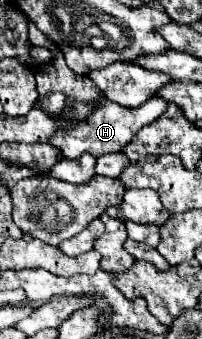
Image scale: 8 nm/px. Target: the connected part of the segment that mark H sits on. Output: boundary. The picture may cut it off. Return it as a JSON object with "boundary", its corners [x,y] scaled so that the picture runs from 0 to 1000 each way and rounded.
{"boundary":[[[767,286],[678,322],[589,316],[579,304],[559,304],[540,292],[510,292],[490,310],[500,316],[480,327],[460,327],[460,339],[441,339],[441,351],[421,363],[381,363],[371,375],[332,375],[322,386],[252,404],[243,422],[292,434],[332,469],[391,469],[411,451],[450,451],[470,463],[500,463],[530,451],[589,451],[619,440],[619,422],[639,422],[639,410],[658,410],[658,398],[678,398],[678,386],[698,375],[757,363],[767,351],[787,351],[807,339],[827,298],[797,286]]]}

